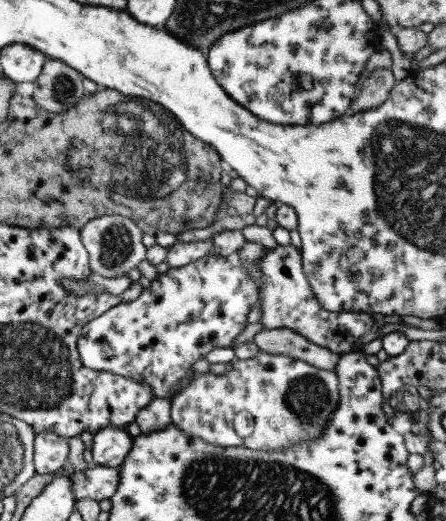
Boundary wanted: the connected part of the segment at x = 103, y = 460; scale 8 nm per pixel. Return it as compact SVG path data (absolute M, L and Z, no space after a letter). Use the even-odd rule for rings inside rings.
M108 426L93 435L92 457L96 465L118 468L132 444L133 436L124 427Z

